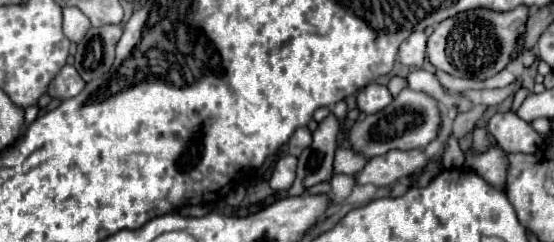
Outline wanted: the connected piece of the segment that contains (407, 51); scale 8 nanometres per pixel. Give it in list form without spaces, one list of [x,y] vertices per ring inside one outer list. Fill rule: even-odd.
[[[414,31],[400,47],[398,59],[408,67],[422,67],[426,57],[426,33]]]

